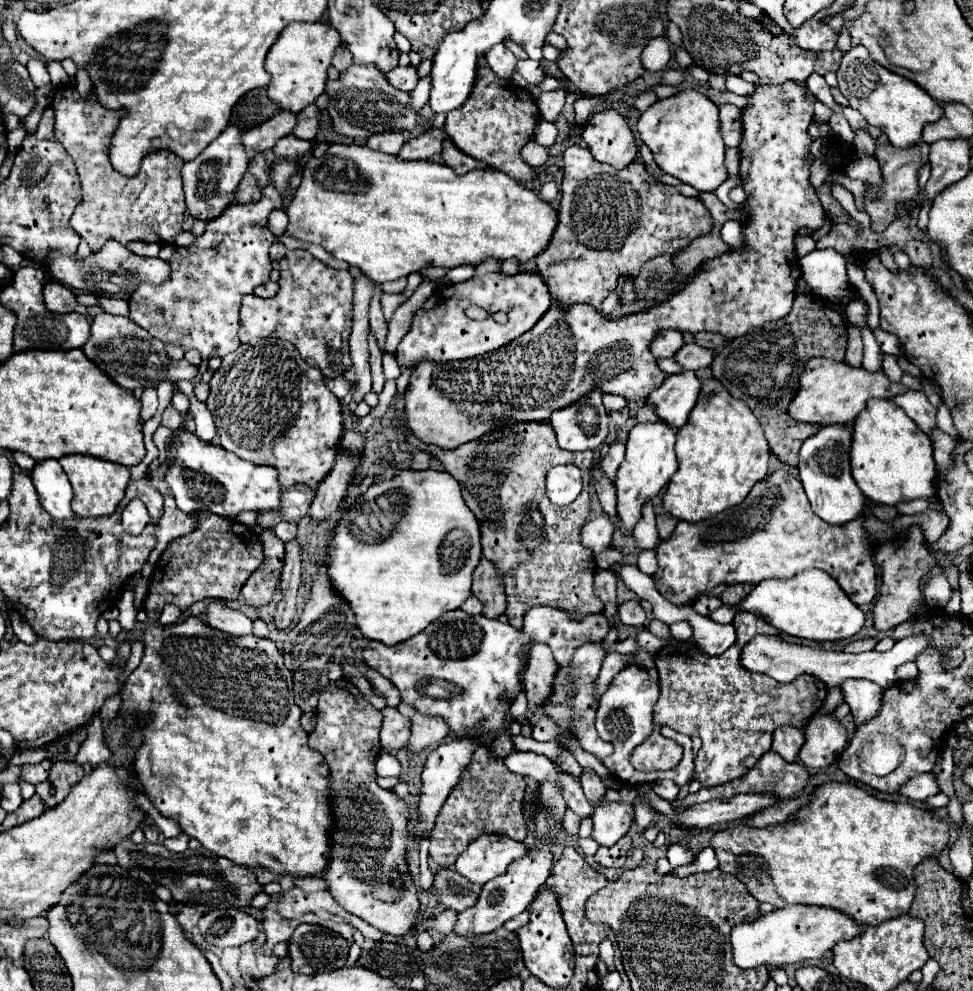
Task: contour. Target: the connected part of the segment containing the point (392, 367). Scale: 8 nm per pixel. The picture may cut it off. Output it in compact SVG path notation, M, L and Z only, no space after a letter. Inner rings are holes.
M392 354L384 356L384 376L386 380L396 380L400 376L400 366L396 364L396 358Z

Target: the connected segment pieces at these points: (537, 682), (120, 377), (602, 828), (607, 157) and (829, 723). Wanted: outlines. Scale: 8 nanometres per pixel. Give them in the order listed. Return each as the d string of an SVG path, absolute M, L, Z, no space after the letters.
M546 644L532 646L530 656L528 656L528 668L522 674L530 710L540 710L542 702L550 696L556 666L558 664L552 656L552 650Z
M100 312L94 316L90 338L82 346L82 350L102 372L106 372L116 384L120 384L126 390L134 390L138 386L158 386L164 378L194 380L194 376L198 374L198 366L186 360L168 358L164 344L160 344L160 340L156 340L154 336L148 336L148 332L144 332L144 328L134 324L130 318L114 316L108 312Z
M602 804L592 814L592 820L594 820L592 838L600 846L612 846L624 834L628 834L634 822L634 808L630 804Z
M616 110L594 114L582 130L582 138L598 162L610 164L614 168L626 168L636 160L638 146L634 134Z
M818 714L806 726L806 742L800 748L800 762L808 768L826 768L848 744L846 728L834 714Z

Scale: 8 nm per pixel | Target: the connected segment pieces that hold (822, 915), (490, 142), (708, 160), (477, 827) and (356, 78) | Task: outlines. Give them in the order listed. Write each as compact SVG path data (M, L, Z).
M788 906L784 910L772 910L766 916L758 916L754 922L734 926L730 934L732 958L738 968L796 964L820 958L824 952L832 950L838 940L852 940L862 930L864 928L860 928L852 918L832 908Z
M482 70L478 72L468 100L460 108L446 114L444 132L454 142L454 146L468 156L498 168L520 182L532 182L538 174L522 160L520 150L534 138L538 120L540 110L528 90L516 86L512 80L500 80L490 70Z
M690 88L672 98L658 100L640 114L636 128L642 142L652 150L656 164L666 174L694 186L698 192L714 192L728 178L724 166L726 144L720 136L718 106L706 94Z
M480 744L472 756L472 764L464 770L458 786L450 792L438 814L438 822L442 824L436 824L432 832L430 858L442 868L450 868L456 862L456 856L460 856L460 852L464 852L464 848L484 832L500 832L502 836L520 842L528 836L528 818L522 814L526 792L524 778L510 772L502 760L496 762L486 758L488 748Z
M350 66L344 72L340 72L338 80L328 80L326 90L330 98L328 104L328 114L332 118L332 126L338 134L356 138L356 140L366 140L372 134L380 132L390 132L390 130L408 130L412 132L416 126L418 114L410 110L408 100L410 94L400 92L392 88L382 72L376 72L374 66Z

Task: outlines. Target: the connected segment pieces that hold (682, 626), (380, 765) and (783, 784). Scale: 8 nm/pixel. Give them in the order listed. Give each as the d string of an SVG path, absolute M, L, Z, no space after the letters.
M688 622L672 624L672 626L670 626L670 630L672 630L672 636L674 636L674 638L678 638L678 640L688 640L688 638L692 638L692 630L690 630Z
M380 754L380 758L376 760L376 776L400 776L400 762L390 756L390 754Z
M766 752L758 764L754 768L750 768L742 778L738 780L732 780L730 784L724 784L724 786L716 786L716 788L702 788L700 792L696 794L690 794L682 800L682 806L688 808L692 804L700 804L700 802L708 802L708 800L718 800L718 798L732 798L736 794L742 794L742 792L772 792L776 794L780 800L786 800L786 798L792 798L796 796L798 792L804 790L804 786L808 784L808 772L802 764L796 764L796 762L784 762L782 756L778 756L776 752Z

